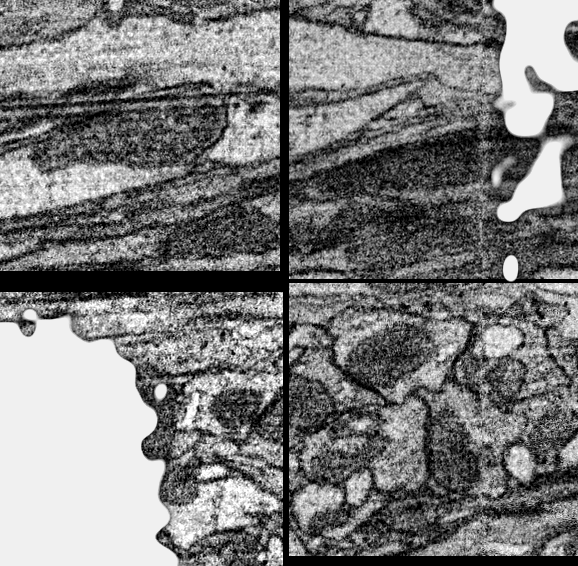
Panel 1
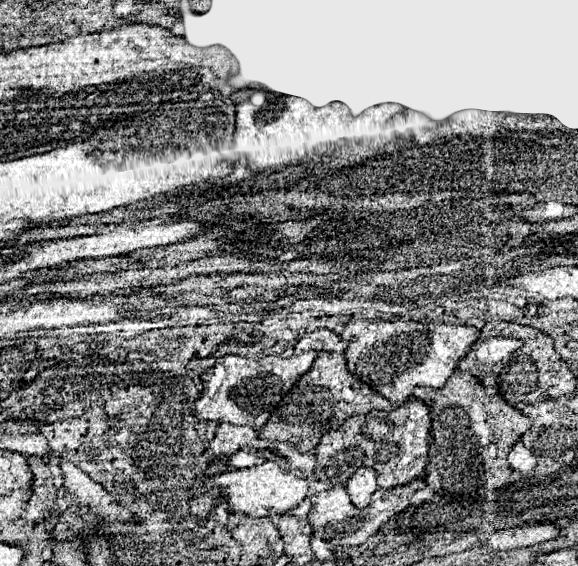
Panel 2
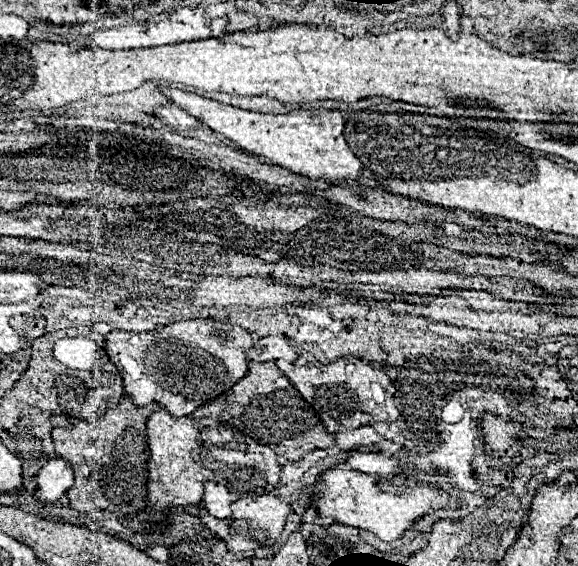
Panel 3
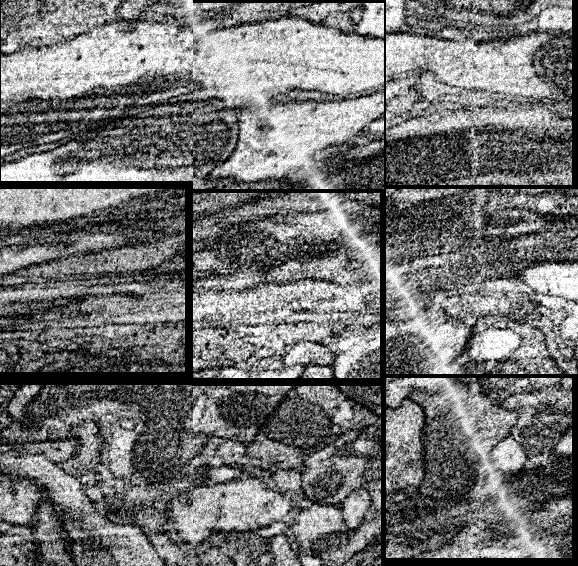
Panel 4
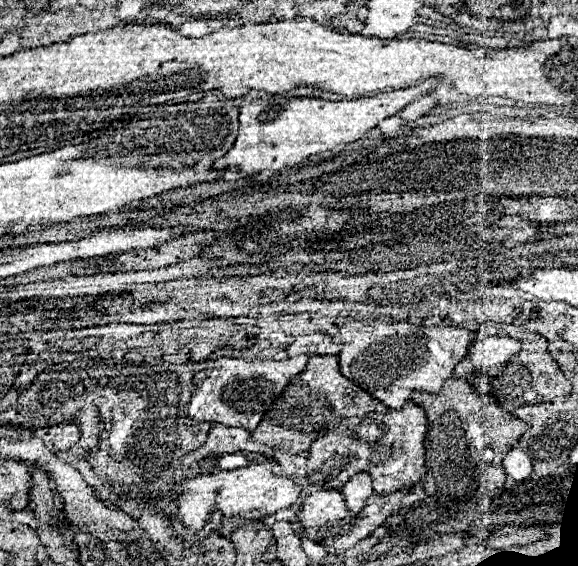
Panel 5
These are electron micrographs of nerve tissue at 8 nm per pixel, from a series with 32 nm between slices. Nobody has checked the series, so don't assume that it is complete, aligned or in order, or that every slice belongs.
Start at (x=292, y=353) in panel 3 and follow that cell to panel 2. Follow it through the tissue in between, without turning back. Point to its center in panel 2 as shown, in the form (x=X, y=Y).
(x=323, y=340)

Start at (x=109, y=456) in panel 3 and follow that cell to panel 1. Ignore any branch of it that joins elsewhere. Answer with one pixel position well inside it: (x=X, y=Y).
(x=466, y=447)

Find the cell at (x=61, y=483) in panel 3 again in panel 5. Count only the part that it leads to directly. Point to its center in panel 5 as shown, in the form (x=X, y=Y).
(x=518, y=465)

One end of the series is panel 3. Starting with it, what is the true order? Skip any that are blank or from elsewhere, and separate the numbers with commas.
3, 1, 4, 5, 2

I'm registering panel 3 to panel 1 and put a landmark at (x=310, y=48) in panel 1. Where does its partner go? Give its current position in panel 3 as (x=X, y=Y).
(x=267, y=52)

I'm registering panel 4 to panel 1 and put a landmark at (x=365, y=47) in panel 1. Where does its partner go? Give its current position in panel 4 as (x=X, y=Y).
(x=360, y=50)

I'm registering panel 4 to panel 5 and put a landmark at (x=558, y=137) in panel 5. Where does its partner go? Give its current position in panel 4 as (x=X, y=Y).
(x=548, y=129)

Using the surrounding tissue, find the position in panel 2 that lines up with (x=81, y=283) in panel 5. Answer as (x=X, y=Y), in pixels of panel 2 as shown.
(x=86, y=282)

